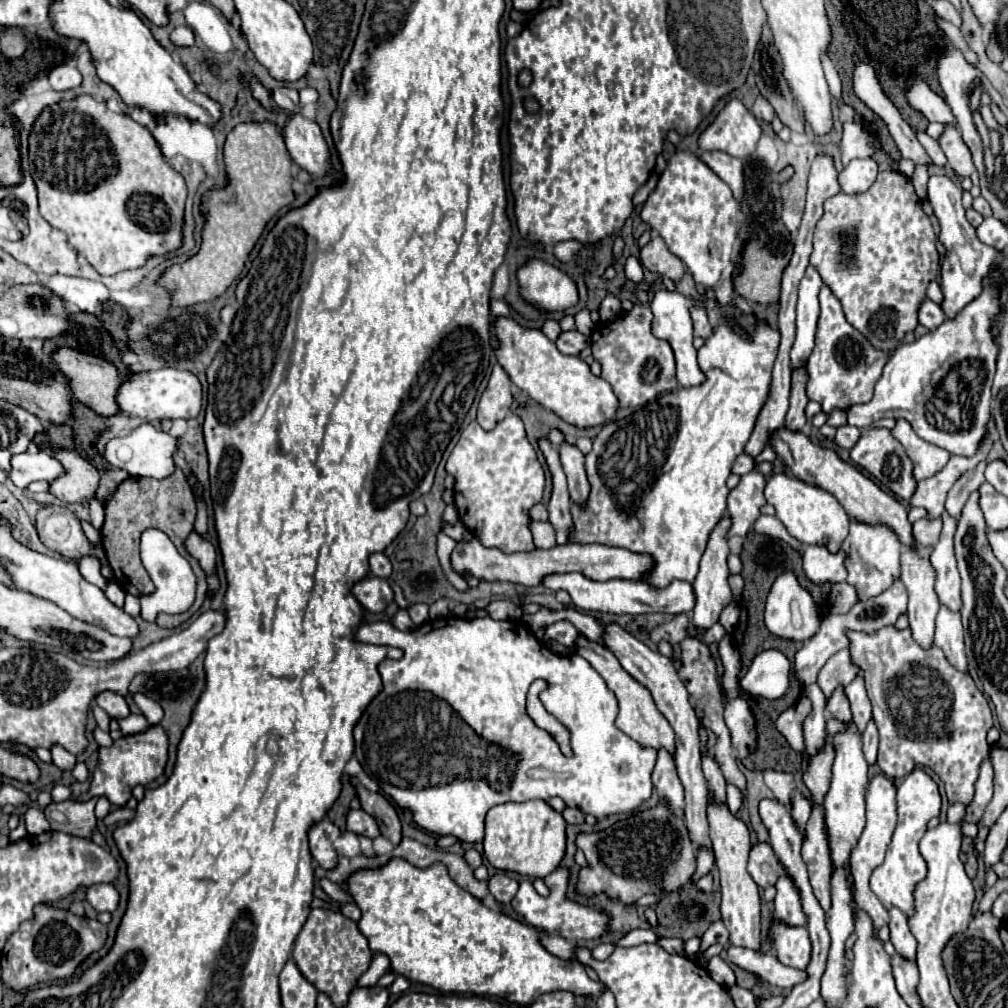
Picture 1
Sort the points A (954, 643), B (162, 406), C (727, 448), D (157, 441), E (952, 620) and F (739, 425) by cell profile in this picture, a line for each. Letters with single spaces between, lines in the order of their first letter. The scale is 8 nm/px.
A E
B
C F
D

